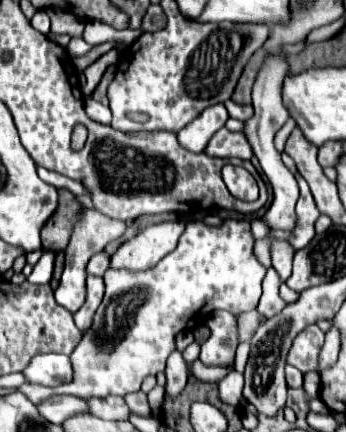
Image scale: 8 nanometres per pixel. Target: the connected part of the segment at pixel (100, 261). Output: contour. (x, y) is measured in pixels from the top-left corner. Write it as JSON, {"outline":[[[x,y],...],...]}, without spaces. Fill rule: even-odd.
{"outline":[[[106,250],[94,254],[88,262],[88,274],[96,274],[96,276],[104,276],[104,272],[110,266],[110,254]]]}

